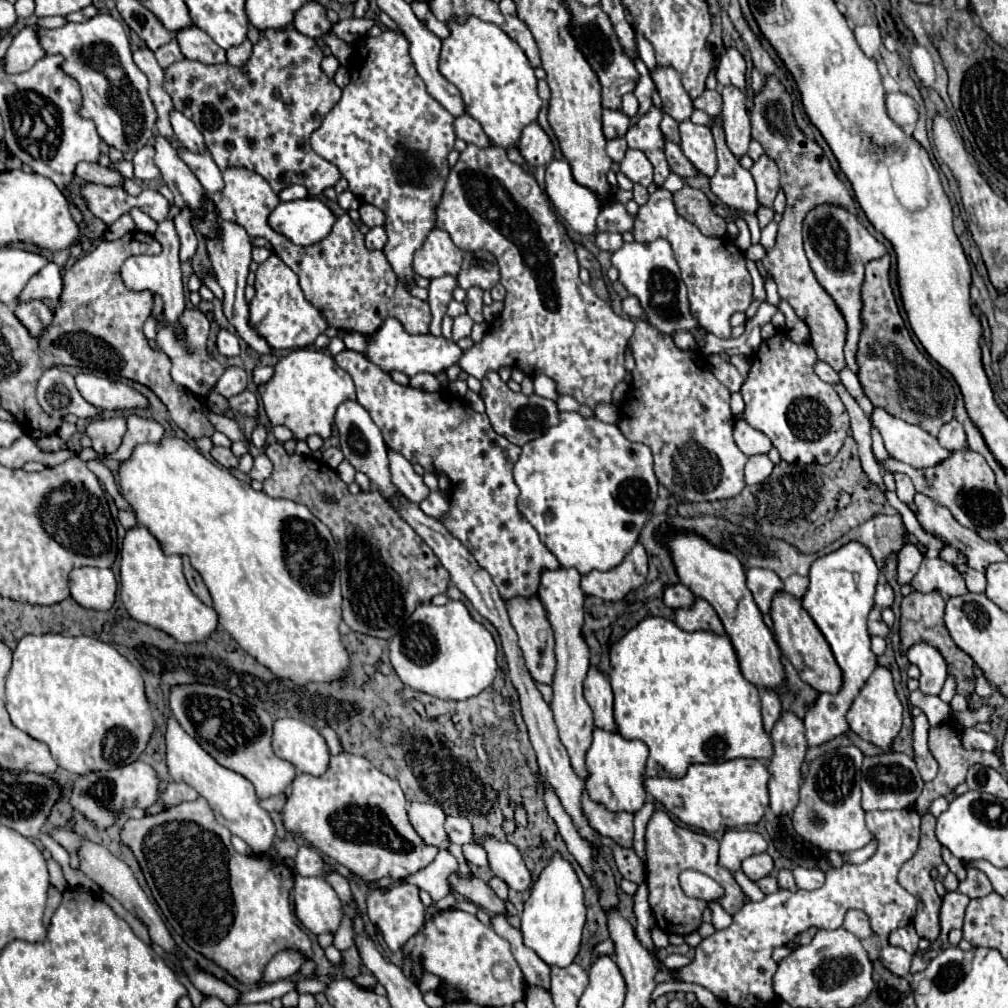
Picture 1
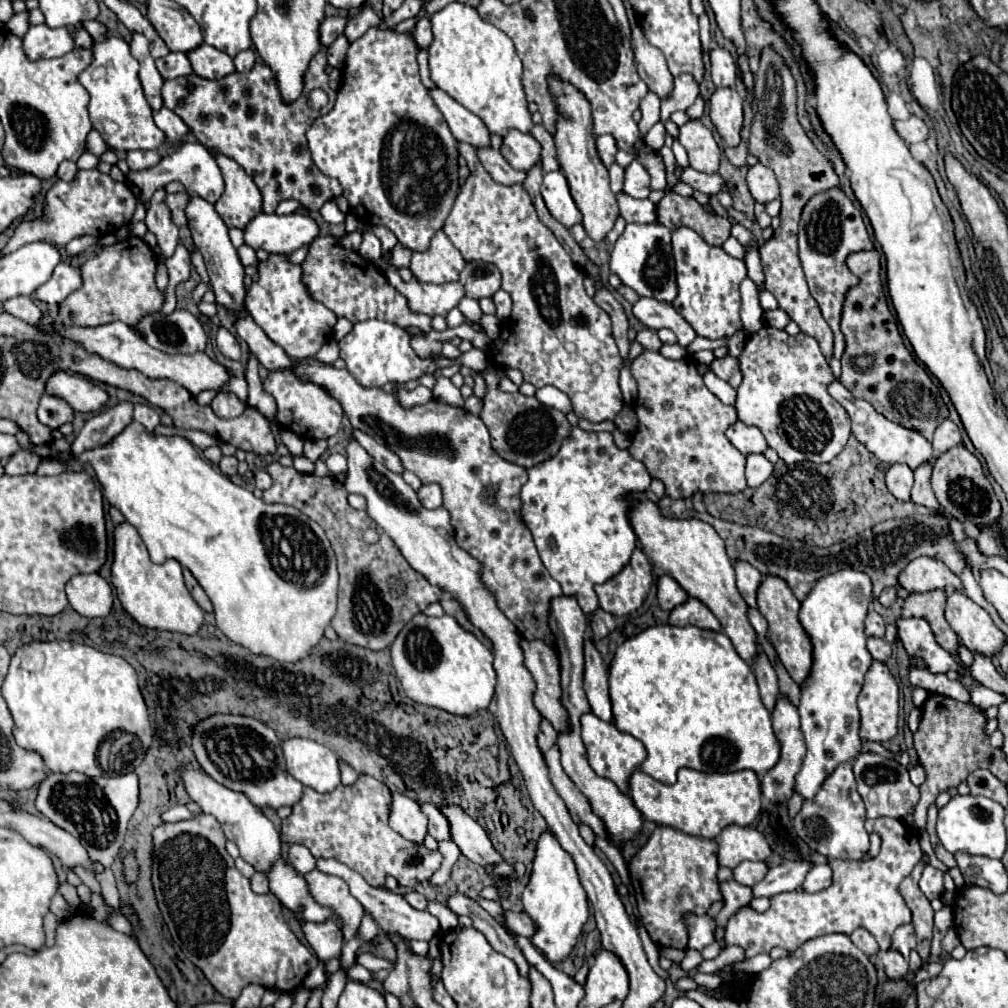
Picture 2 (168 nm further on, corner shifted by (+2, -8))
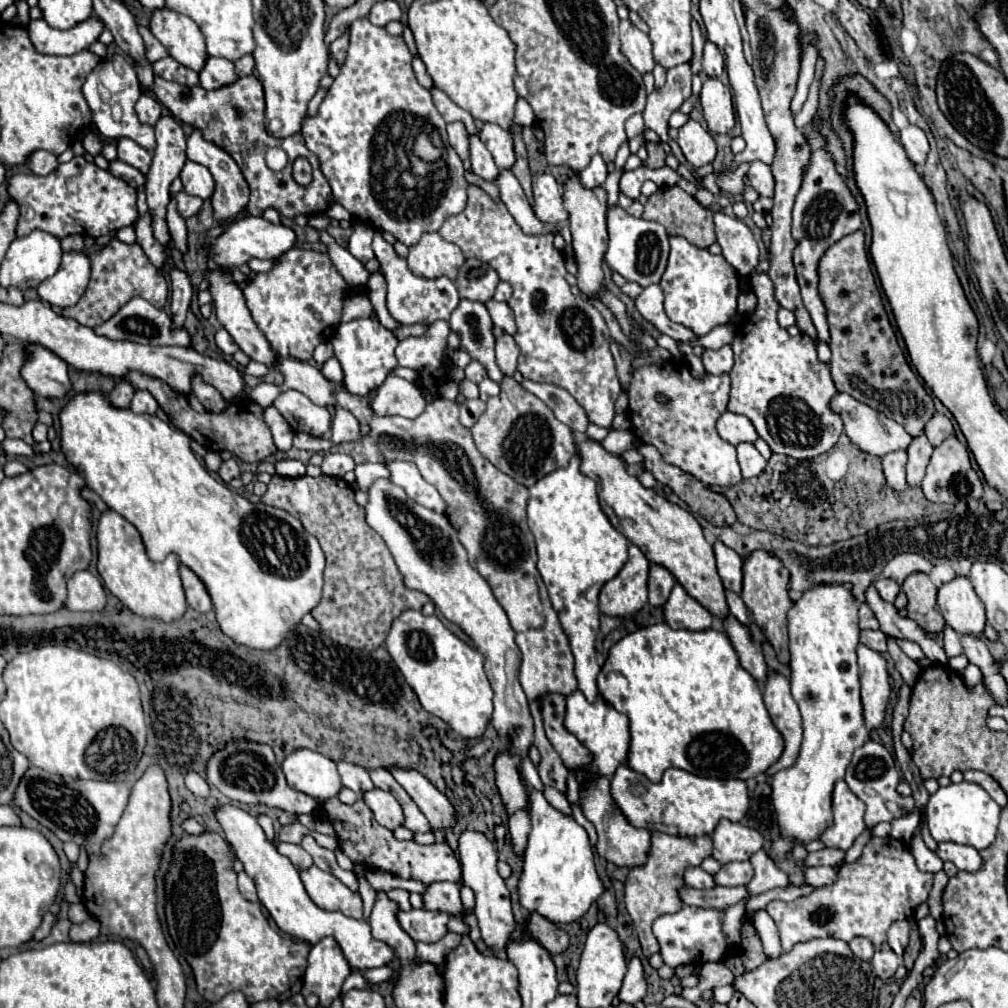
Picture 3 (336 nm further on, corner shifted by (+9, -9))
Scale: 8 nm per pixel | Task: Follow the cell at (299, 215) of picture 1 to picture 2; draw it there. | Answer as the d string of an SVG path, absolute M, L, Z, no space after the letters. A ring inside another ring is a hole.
M261 212L245 228L245 244L263 248L269 254L291 254L311 244L317 236L319 226L307 212L293 212L287 216Z

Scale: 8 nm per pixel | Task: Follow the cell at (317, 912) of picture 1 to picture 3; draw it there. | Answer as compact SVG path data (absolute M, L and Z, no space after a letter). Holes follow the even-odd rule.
M332 937L318 941L308 955L308 967L304 971L302 995L318 995L322 1007L330 1007L342 993L342 983L350 975L350 965L342 955L342 949Z

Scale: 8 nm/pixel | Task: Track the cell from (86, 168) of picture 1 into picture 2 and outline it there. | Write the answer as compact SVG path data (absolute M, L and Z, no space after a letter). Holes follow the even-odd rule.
M63 162L63 164L59 166L59 170L57 170L57 178L65 180L65 182L75 180L75 176L77 176L77 166L75 166L75 162Z

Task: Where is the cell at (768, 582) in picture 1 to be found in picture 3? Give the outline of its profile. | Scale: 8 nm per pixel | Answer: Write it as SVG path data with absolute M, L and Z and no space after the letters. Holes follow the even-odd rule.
M722 541L714 543L714 555L716 555L718 575L724 583L724 587L734 591L734 593L740 593L742 591L742 565L744 565L744 559L736 551L726 547Z

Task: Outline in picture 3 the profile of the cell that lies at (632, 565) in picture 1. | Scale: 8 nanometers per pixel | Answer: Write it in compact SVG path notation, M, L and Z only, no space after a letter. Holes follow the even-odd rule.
M628 547L630 559L626 567L608 581L600 591L600 611L610 617L628 617L638 613L648 601L648 567L650 561L636 547Z

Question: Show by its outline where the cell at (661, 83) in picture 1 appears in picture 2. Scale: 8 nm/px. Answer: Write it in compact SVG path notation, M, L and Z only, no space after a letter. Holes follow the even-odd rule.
M633 28L631 38L633 38L631 44L635 50L635 64L637 64L639 76L645 80L649 90L657 94L661 100L669 98L673 92L673 76L667 68L665 56L661 56L661 52L645 40L641 28Z

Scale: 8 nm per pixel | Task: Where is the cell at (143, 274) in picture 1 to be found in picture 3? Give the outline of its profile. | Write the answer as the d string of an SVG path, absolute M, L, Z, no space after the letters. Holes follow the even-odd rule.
M170 115L160 117L154 125L154 129L156 129L156 151L154 151L152 167L146 175L146 197L148 197L148 209L150 209L150 213L154 213L154 235L158 237L158 241L168 243L170 233L166 227L166 205L170 199L170 185L180 175L180 171L186 163L186 135L184 135L182 125Z

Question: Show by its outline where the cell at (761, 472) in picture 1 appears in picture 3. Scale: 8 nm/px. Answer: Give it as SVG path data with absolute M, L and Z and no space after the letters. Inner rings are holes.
M752 443L738 445L738 463L740 463L744 479L756 477L766 467L766 459L758 453L758 449Z

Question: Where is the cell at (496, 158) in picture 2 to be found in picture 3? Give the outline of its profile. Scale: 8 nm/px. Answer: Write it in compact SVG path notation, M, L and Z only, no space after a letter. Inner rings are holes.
M504 169L502 171L502 177L498 177L496 181L498 189L500 189L500 199L502 203L508 207L510 215L516 219L516 223L520 225L520 229L526 233L526 235L546 235L546 233L558 233L558 227L556 225L550 225L550 223L542 223L536 215L534 215L534 209L532 205L528 203L524 191L522 191L522 185L520 181L512 175L512 171Z

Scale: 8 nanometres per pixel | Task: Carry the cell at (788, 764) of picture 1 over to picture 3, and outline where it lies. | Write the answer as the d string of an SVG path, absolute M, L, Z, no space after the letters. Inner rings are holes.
M768 673L764 683L764 703L786 741L782 757L766 771L768 775L774 775L778 769L790 767L798 757L798 745L802 743L802 717L796 701L790 695L790 681L780 673Z

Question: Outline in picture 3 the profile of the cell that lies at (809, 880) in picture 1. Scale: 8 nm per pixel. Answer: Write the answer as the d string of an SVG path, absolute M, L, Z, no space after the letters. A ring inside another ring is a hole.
M818 865L818 867L808 867L806 869L806 883L812 885L812 887L822 887L822 885L834 883L836 879L838 879L838 873L836 873L834 867Z

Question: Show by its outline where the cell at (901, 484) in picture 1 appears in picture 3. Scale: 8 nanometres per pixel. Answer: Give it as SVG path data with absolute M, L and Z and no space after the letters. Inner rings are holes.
M892 451L882 457L882 467L886 481L892 489L902 491L906 489L906 451Z

